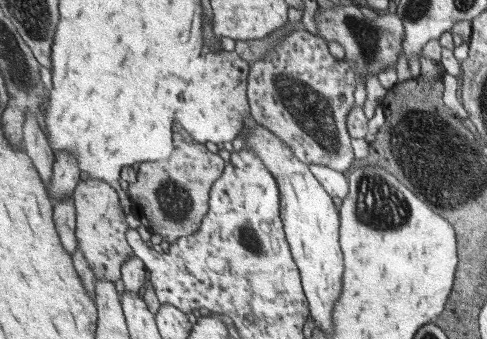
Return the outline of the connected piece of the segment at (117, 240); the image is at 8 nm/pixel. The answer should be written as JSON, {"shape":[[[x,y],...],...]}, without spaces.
{"shape":[[[88,177],[81,180],[74,191],[75,207],[77,207],[77,243],[78,249],[85,252],[85,257],[91,264],[98,281],[122,280],[123,264],[135,256],[132,246],[129,245],[129,223],[119,193],[109,182],[99,178]]]}

